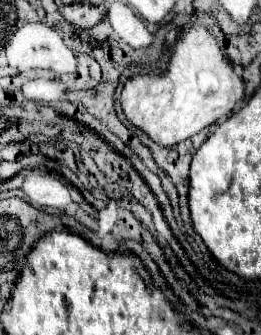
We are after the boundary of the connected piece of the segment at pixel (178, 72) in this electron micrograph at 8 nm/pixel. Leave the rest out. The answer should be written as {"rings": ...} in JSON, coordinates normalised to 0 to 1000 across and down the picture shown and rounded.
{"rings":[[[778,78],[701,90],[648,173],[648,209],[625,227],[517,227],[464,275],[479,352],[548,388],[609,436],[670,436],[778,382],[854,358],[931,293],[939,251],[893,215],[831,119]]]}

